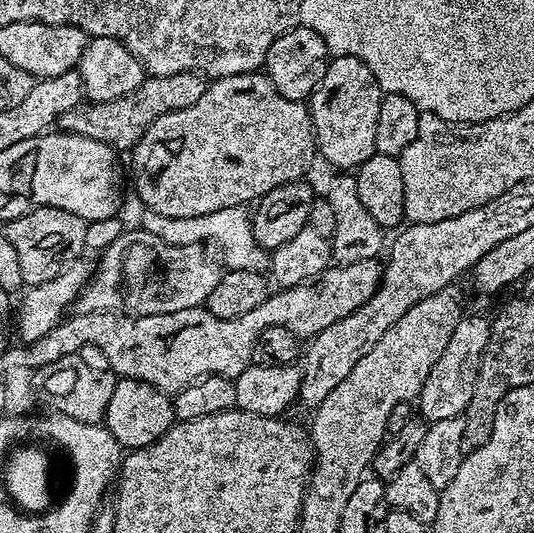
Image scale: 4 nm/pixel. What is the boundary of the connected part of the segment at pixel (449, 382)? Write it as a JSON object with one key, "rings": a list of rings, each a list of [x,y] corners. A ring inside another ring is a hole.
{"rings":[[[463,315],[460,323],[456,323],[456,331],[452,331],[448,347],[444,347],[440,359],[436,359],[432,371],[428,371],[428,379],[424,379],[424,387],[416,398],[417,412],[427,422],[452,419],[465,414],[468,403],[472,403],[472,391],[476,391],[476,379],[480,375],[482,356],[488,347],[490,326],[489,320],[470,315]]]}

